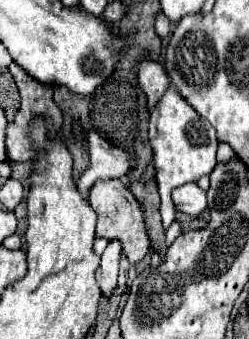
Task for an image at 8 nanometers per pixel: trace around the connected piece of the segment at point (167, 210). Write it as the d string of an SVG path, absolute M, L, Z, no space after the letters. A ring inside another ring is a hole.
M169 85L157 107L151 111L149 119L149 141L153 149L153 165L155 165L155 181L161 193L161 217L163 227L167 229L175 219L175 203L171 199L173 189L183 183L197 181L203 175L209 175L215 167L215 151L217 151L217 135L207 119L199 117L199 113L185 101L185 97Z

